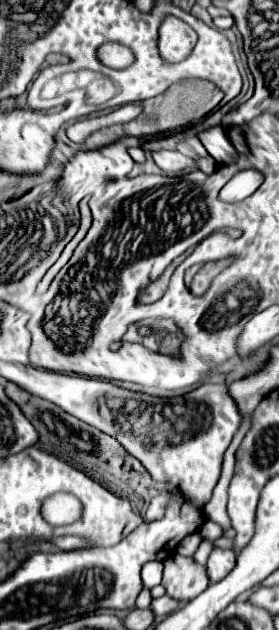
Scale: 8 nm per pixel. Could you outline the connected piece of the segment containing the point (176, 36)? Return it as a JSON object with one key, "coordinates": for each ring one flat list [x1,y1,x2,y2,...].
{"coordinates":[[167,16,159,28,158,48,167,62,185,60,196,42,196,32,174,16]]}

